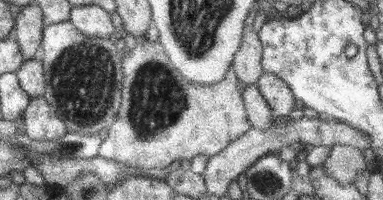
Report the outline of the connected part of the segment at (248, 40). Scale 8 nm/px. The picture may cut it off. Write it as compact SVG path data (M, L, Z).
M245 27L239 50L235 53L232 67L237 78L246 85L256 85L263 70L262 44L258 33Z

